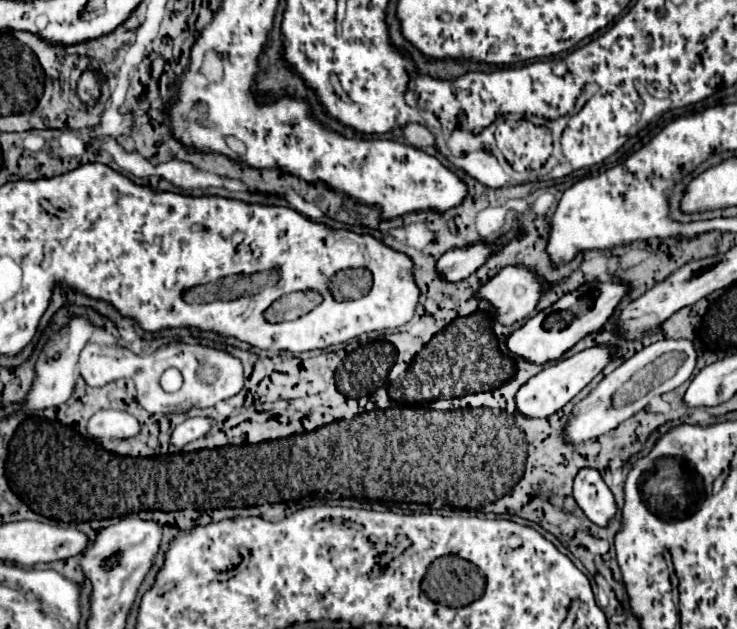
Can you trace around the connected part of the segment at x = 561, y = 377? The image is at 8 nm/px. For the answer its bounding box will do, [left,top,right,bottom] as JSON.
[516,345,616,417]

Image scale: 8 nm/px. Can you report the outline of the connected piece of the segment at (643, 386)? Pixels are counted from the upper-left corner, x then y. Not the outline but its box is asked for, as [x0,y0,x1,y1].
[564,339,698,443]

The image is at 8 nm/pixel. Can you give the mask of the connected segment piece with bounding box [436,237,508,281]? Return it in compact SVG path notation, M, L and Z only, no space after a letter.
M500 237L496 241L480 241L468 247L450 249L438 259L438 273L448 281L460 281L470 277L478 267L482 267L488 257L498 253L508 243L506 237Z

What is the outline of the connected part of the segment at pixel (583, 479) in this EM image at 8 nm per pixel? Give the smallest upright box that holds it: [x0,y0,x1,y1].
[572,467,616,527]

